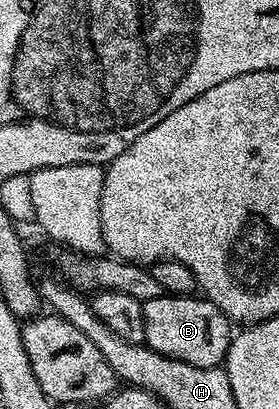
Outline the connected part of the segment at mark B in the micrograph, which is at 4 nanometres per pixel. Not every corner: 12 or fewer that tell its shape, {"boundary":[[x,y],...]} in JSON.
{"boundary":[[199,295],[143,302],[143,341],[193,367],[222,366],[232,322]]}

